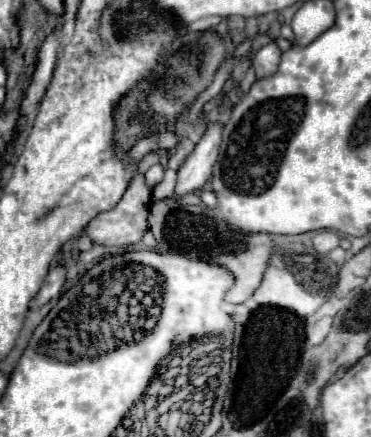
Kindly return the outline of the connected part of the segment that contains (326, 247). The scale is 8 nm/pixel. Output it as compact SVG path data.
M322 230L322 232L318 232L318 234L312 238L312 242L314 242L314 248L316 248L320 254L326 254L326 252L334 250L334 248L340 244L340 238L338 238L334 232Z

